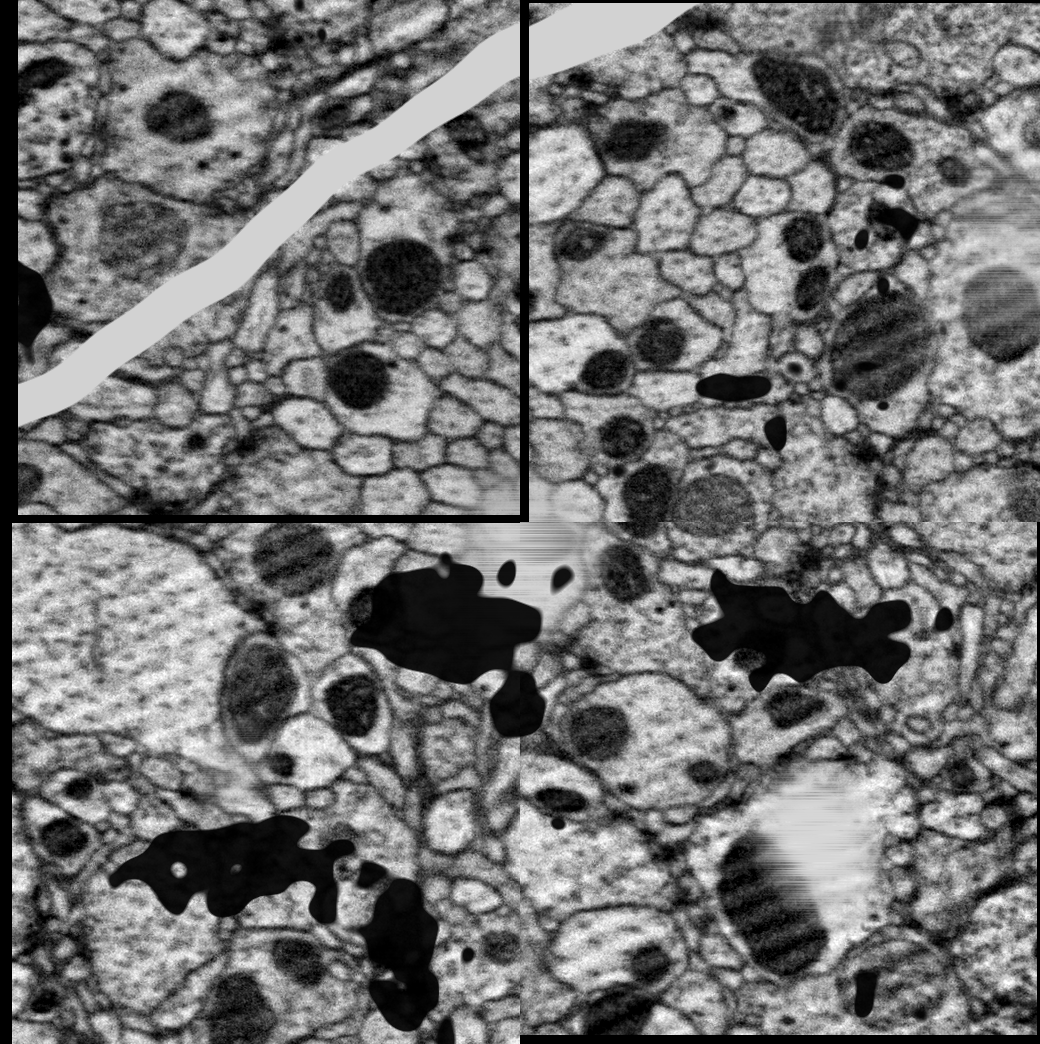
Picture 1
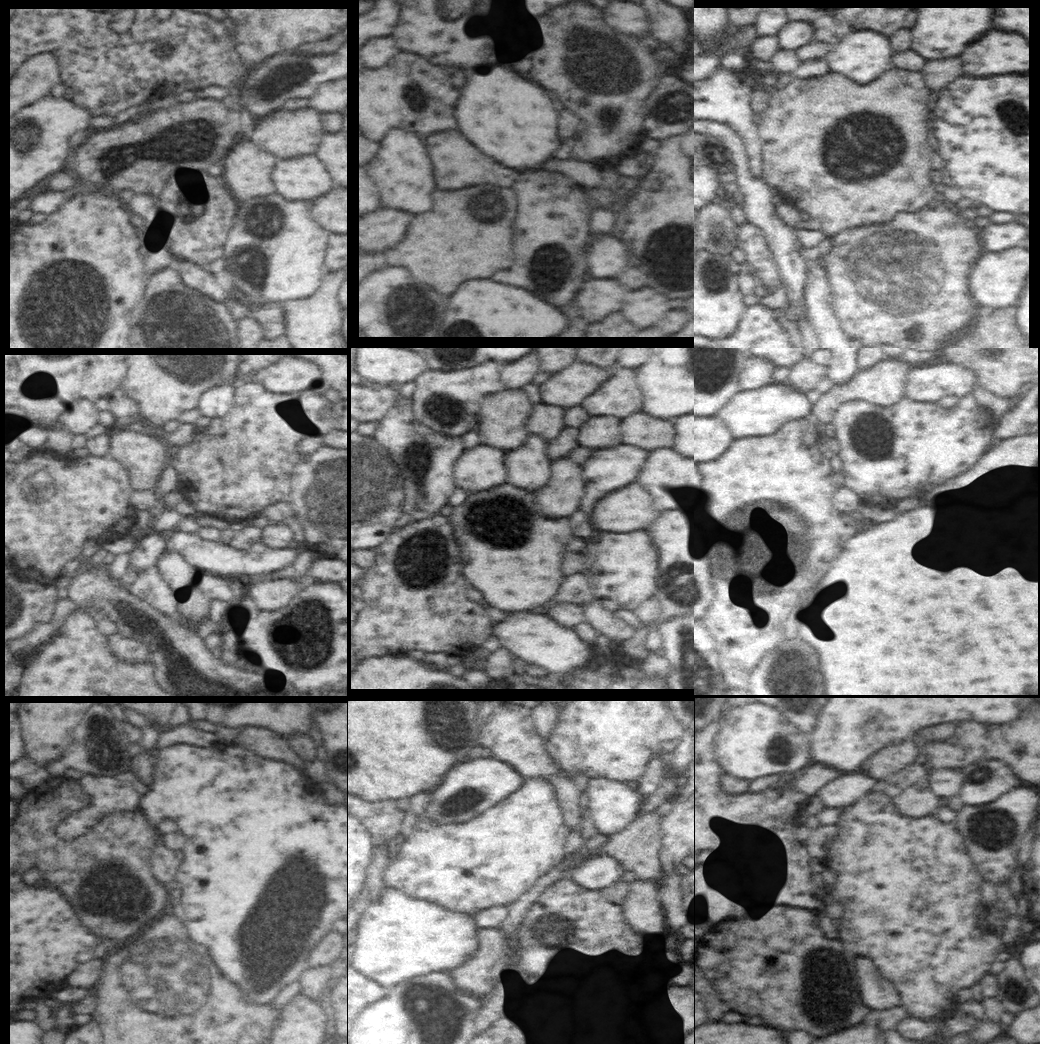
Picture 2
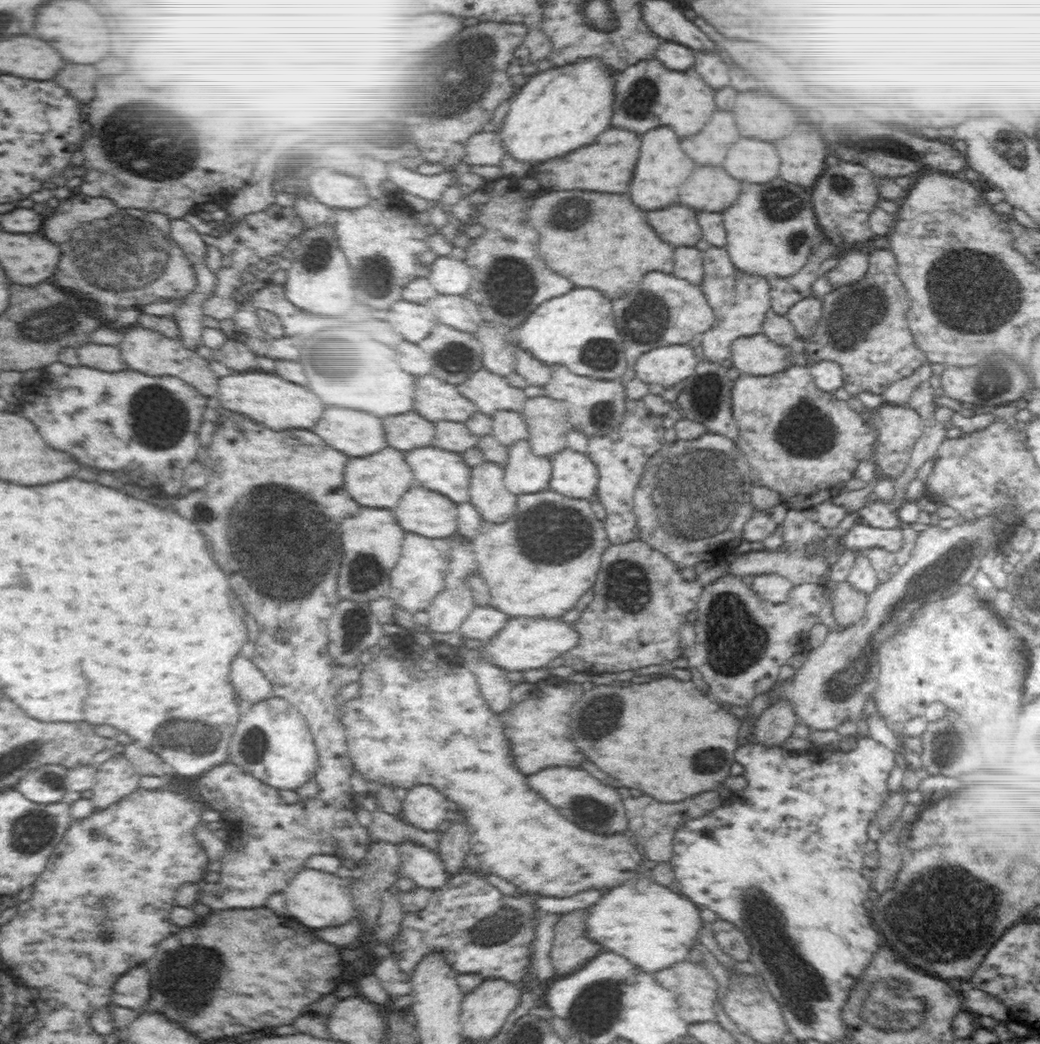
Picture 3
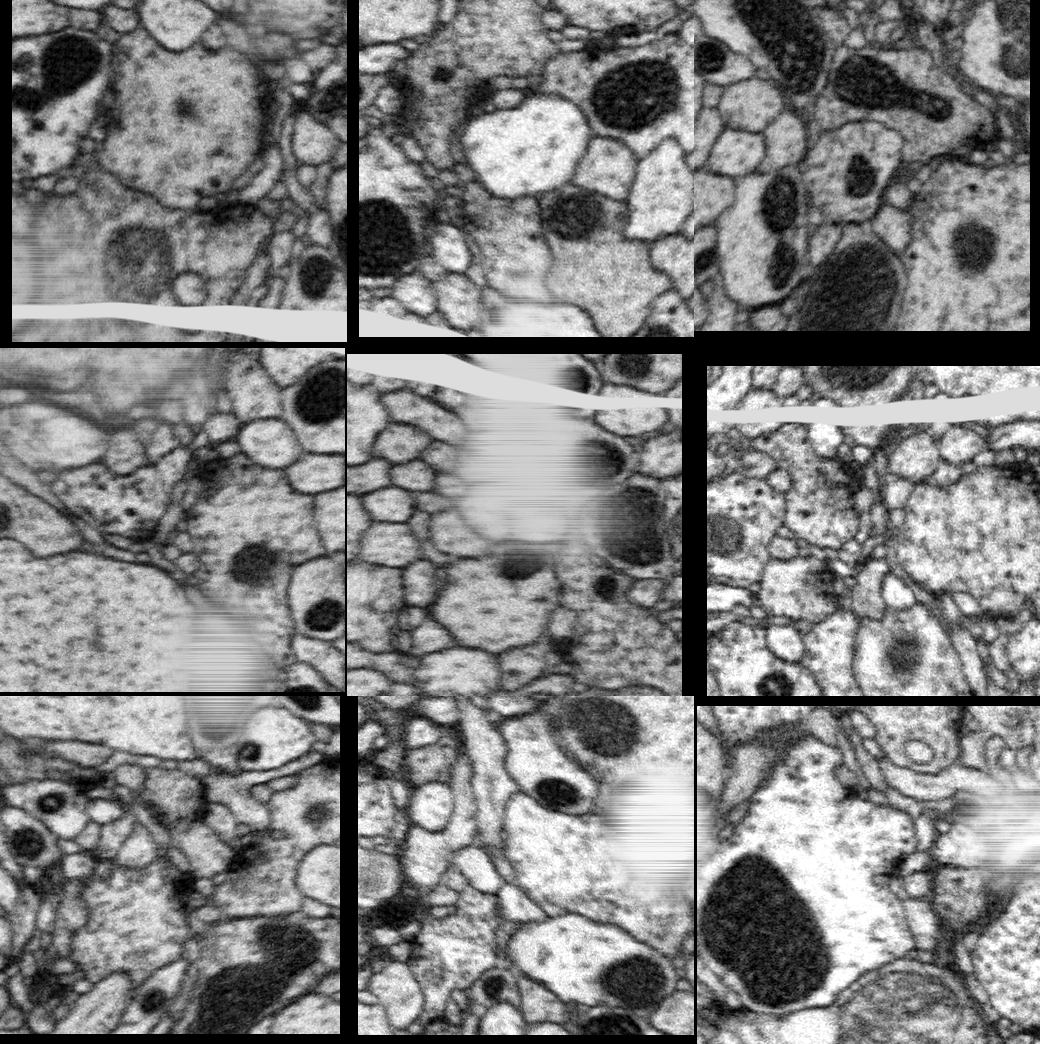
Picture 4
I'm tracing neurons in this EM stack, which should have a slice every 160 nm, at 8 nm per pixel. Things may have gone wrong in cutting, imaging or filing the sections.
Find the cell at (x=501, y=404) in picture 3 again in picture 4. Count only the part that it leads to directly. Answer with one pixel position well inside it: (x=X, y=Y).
(x=406, y=408)

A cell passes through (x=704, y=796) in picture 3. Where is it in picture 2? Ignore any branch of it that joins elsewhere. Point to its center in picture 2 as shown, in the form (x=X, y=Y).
(x=383, y=822)

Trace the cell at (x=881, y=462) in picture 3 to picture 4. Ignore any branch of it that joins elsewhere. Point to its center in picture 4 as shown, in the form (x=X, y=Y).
(x=917, y=456)

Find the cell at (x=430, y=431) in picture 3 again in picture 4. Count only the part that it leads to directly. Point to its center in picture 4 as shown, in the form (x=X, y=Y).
(x=371, y=478)

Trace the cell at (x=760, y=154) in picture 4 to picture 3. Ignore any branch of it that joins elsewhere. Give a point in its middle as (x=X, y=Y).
(x=749, y=161)

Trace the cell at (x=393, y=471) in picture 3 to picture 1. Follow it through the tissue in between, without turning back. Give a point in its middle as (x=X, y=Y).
(x=394, y=501)

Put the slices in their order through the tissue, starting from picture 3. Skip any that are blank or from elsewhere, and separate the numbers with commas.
3, 2, 1, 4

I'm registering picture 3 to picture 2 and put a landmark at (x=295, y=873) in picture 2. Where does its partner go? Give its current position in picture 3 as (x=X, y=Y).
(x=756, y=873)

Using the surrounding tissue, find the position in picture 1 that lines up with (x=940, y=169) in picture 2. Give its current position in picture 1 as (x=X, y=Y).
(x=95, y=138)

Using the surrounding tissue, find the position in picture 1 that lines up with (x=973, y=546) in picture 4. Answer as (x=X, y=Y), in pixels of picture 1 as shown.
(x=977, y=527)

